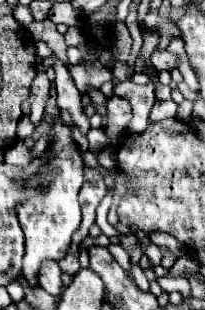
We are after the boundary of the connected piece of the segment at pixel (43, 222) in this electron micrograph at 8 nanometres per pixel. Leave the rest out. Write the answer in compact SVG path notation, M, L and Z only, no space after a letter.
M57 118L53 122L53 130L55 130L55 134L53 134L51 144L55 146L55 156L51 156L47 160L47 164L57 166L59 176L51 182L51 186L47 186L47 190L41 198L31 198L31 200L23 202L21 206L17 206L17 216L19 216L21 228L25 232L23 278L27 280L29 288L39 286L39 280L37 280L39 266L45 260L63 260L65 258L69 244L71 244L71 234L81 224L81 208L77 202L77 194L79 194L81 184L83 184L85 164L81 160L81 152L79 152L77 144L69 136L69 128L61 122L61 118Z

